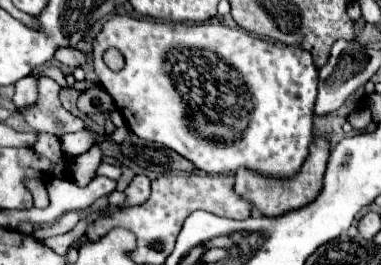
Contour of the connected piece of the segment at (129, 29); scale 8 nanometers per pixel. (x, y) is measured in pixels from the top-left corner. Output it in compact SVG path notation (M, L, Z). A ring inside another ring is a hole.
M114 16L110 18L102 32L96 34L94 38L94 70L100 78L100 84L112 94L120 114L124 114L124 122L126 126L142 140L150 140L150 142L158 142L166 148L172 148L174 152L182 154L184 158L188 158L190 162L194 162L194 166L206 174L234 174L240 168L252 170L260 176L270 176L276 180L288 180L294 178L296 172L302 168L302 164L306 162L308 154L310 154L310 144L314 140L314 104L316 104L316 88L318 88L318 70L312 62L312 56L308 50L298 48L298 46L278 46L272 42L266 42L242 28L228 28L224 24L160 24L160 22L150 22L150 20L136 20L130 16ZM108 48L118 48L126 60L124 68L120 72L112 72L104 60L102 54Z

